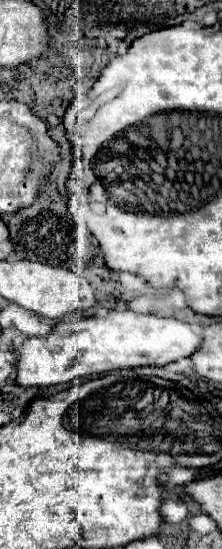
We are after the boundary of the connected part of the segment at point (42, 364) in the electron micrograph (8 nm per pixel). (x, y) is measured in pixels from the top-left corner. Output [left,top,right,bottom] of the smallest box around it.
[16,310,202,386]

